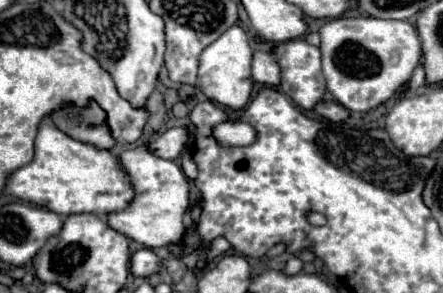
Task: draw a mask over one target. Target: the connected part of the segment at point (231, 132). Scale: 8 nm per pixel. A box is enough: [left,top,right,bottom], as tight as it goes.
[213,121,255,145]

